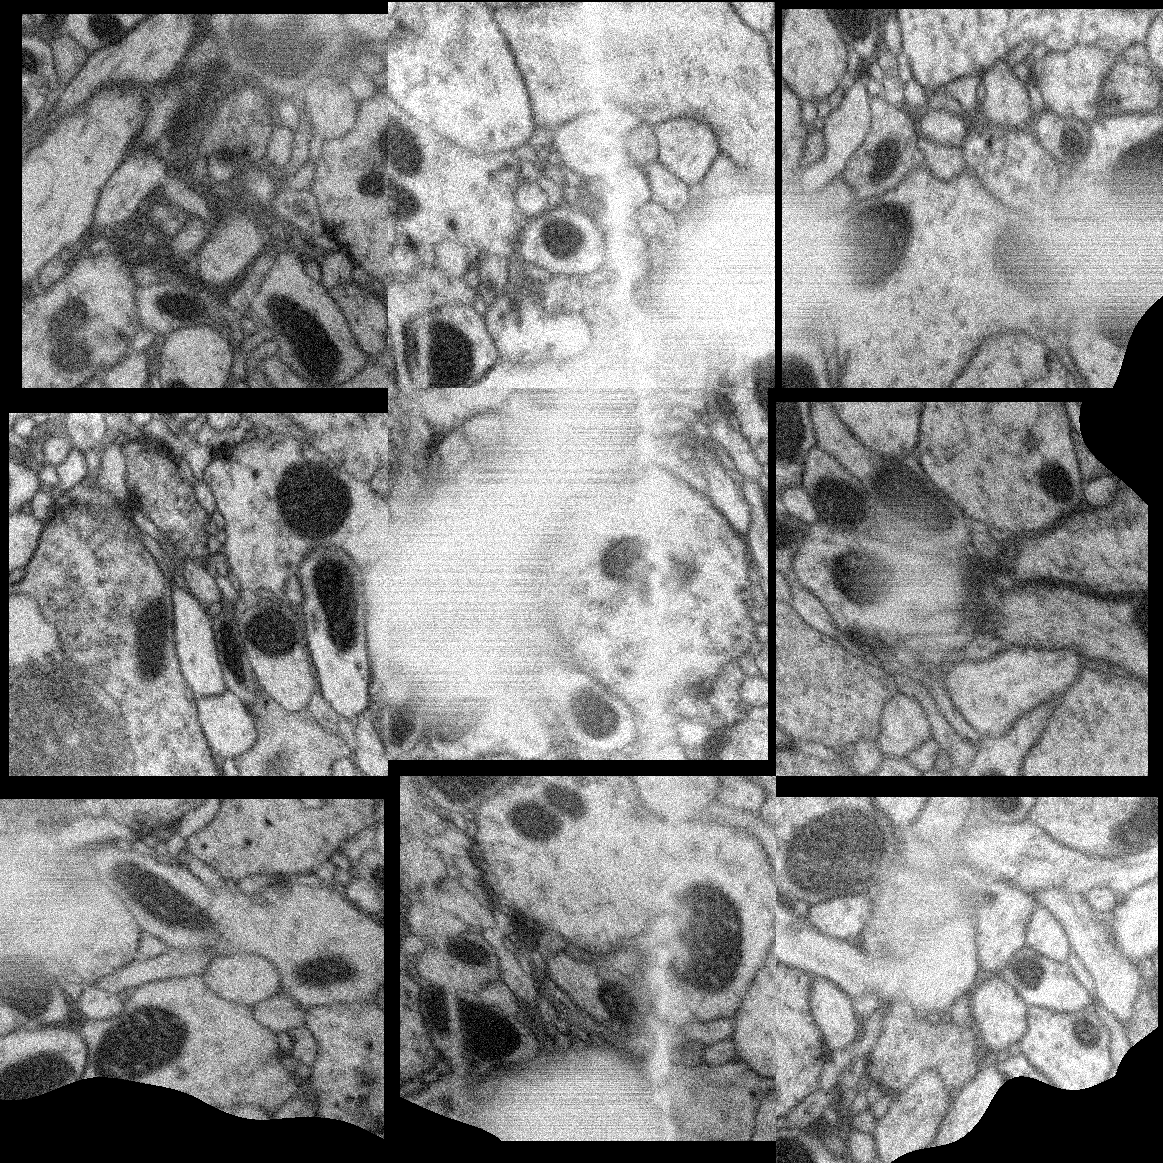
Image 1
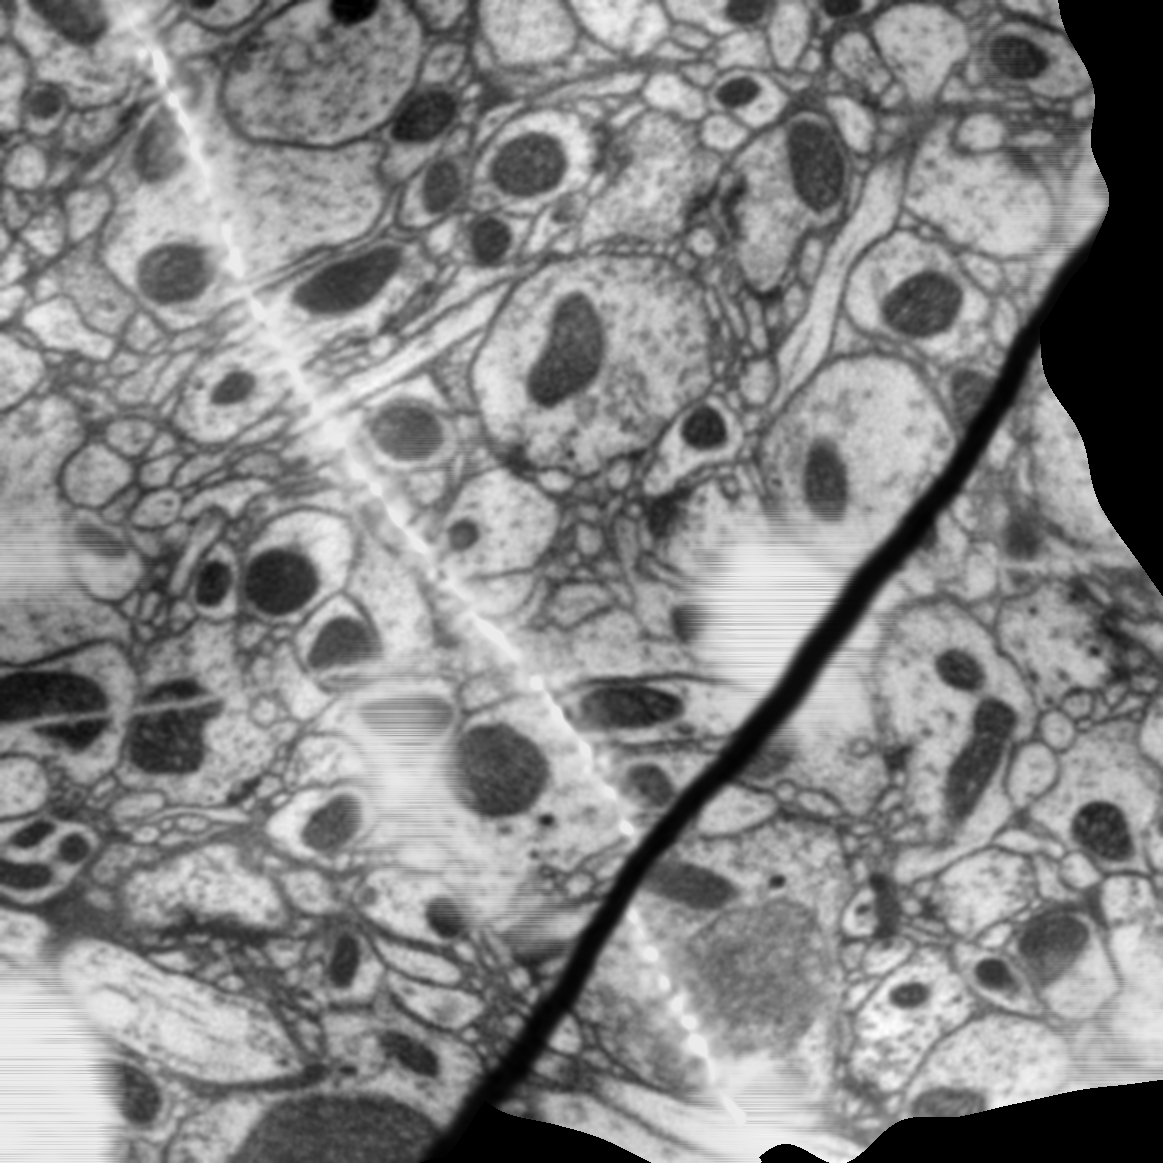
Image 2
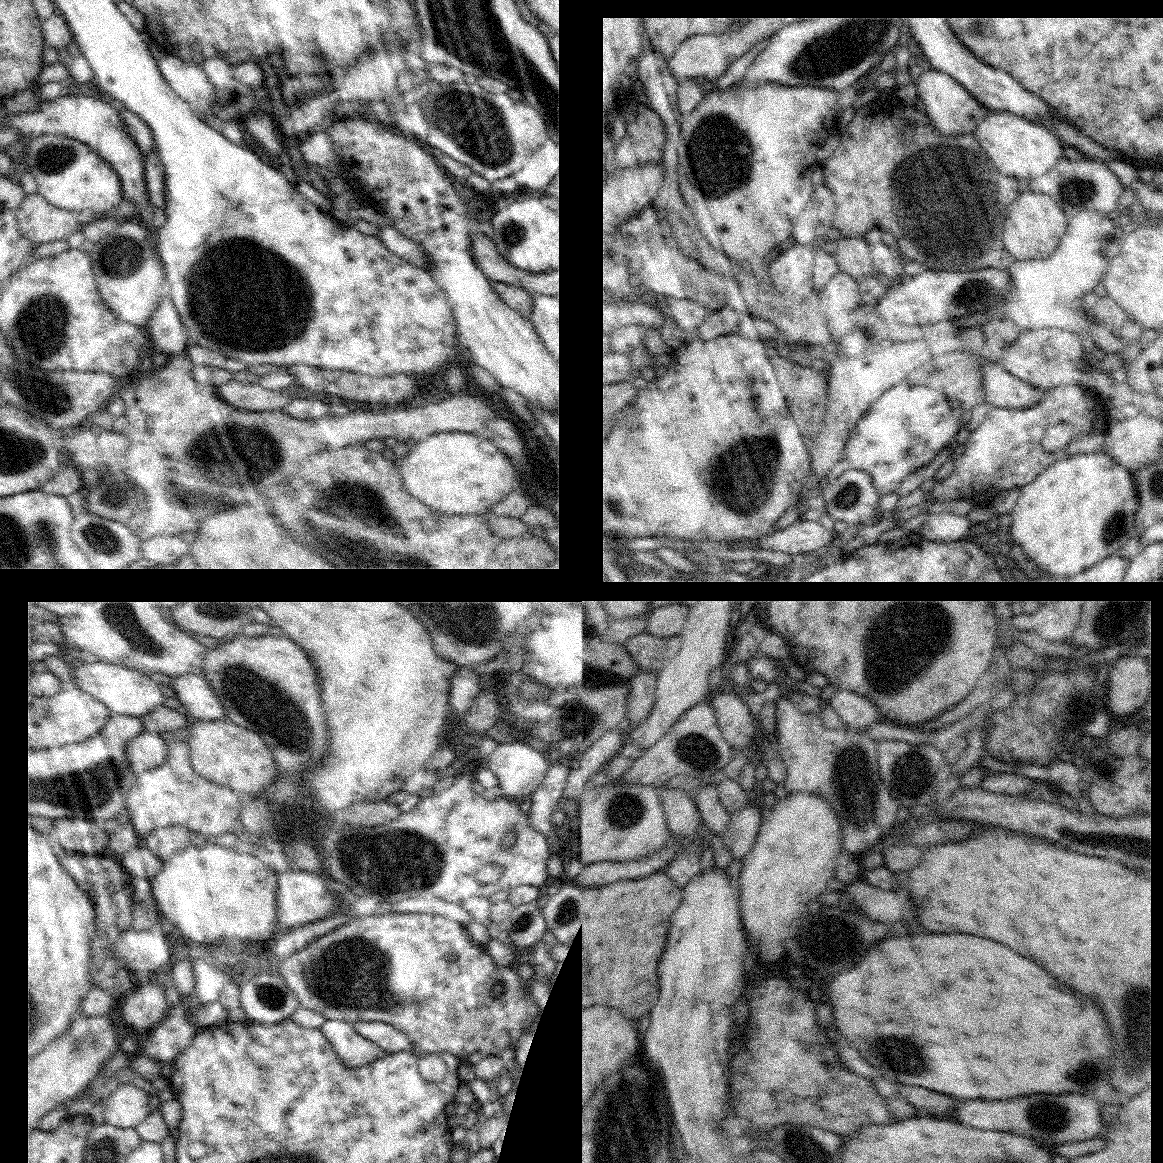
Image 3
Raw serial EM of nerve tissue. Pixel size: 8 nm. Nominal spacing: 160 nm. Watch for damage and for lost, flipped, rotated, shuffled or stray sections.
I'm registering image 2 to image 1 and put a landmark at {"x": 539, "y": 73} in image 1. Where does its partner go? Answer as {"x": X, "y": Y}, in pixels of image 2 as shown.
{"x": 59, "y": 629}

